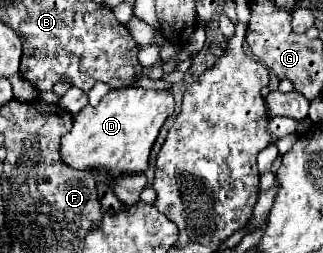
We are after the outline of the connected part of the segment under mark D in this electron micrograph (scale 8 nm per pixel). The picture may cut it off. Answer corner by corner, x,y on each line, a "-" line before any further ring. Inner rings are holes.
142,87
112,89
108,95
102,97
98,107
84,107
74,117
74,127
70,129
70,133
66,133
60,139
60,157
72,169
96,171
96,175
104,177
100,181
108,181
108,179
114,181
116,177
122,177
122,175
146,173
152,145
164,121
172,115
172,111
174,111
174,97
170,91
154,91
154,89
142,89

